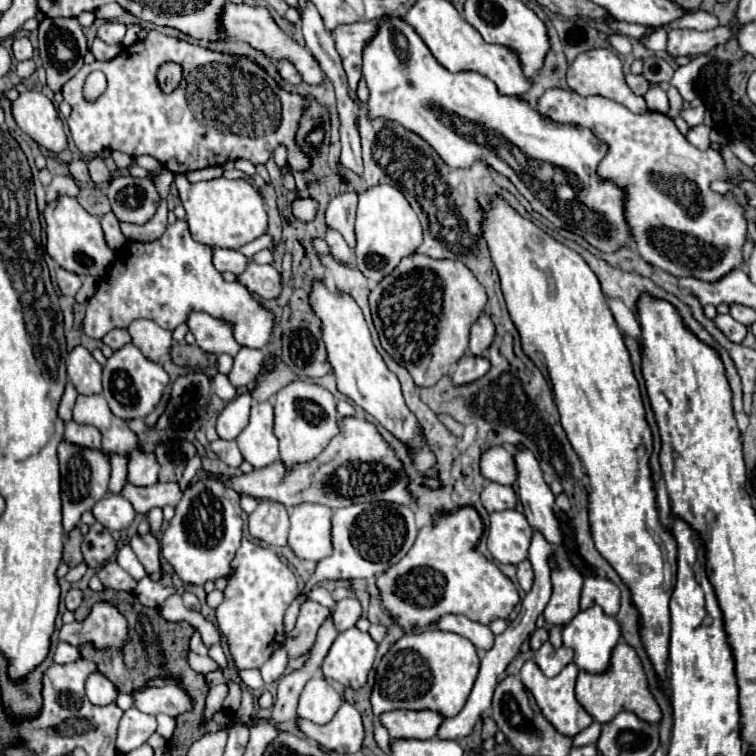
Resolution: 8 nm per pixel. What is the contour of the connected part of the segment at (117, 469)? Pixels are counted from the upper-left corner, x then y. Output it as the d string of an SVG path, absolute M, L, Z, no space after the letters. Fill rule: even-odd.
M113 453L111 457L111 481L109 481L109 491L111 493L121 493L121 489L127 483L127 463L129 457L121 457Z

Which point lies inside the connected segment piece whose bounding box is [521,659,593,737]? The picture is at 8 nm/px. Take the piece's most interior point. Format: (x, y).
(556, 696)

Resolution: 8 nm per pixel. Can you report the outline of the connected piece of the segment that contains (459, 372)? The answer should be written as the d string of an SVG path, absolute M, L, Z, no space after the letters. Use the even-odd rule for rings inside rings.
M465 353L453 367L451 379L455 385L471 383L483 377L489 371L489 361L485 357L473 357L473 353Z

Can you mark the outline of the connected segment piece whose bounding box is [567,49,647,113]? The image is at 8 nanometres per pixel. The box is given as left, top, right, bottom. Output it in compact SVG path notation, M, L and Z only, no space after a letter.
M591 49L591 51L585 51L585 53L577 55L575 61L567 69L567 85L575 93L579 93L583 97L587 97L587 95L603 95L607 99L613 99L613 101L625 105L633 113L645 113L647 111L645 99L633 95L631 89L627 87L625 77L623 77L623 65L621 65L619 57L611 49Z

